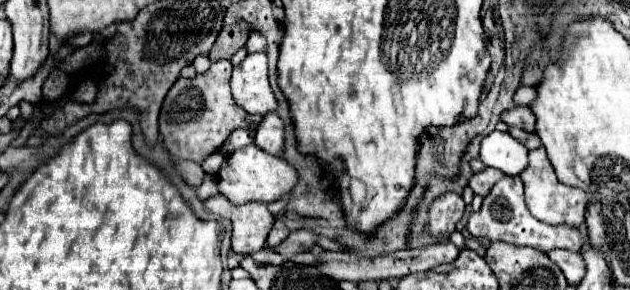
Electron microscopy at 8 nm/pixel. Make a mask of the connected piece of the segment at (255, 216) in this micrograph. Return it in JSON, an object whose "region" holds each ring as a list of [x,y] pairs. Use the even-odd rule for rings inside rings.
{"region":[[[225,196],[205,200],[209,212],[229,218],[233,224],[233,252],[253,254],[267,242],[267,234],[275,224],[275,216],[267,210],[265,202],[233,204]]]}

